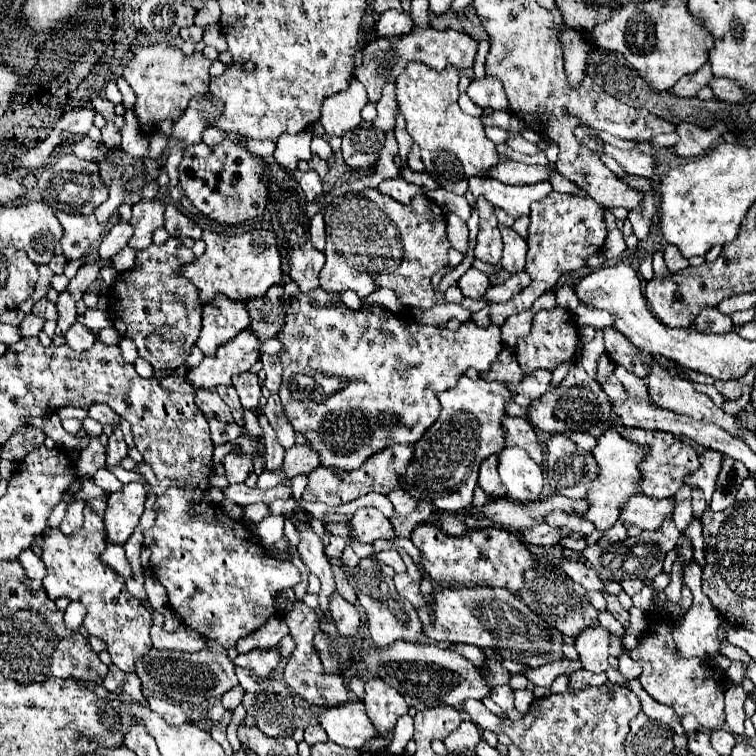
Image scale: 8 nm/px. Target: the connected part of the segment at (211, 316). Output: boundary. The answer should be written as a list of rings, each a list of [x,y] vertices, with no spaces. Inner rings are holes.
[[[215,297],[203,305],[203,327],[197,339],[197,347],[205,355],[215,355],[215,349],[233,339],[239,331],[247,329],[251,317],[245,301],[231,301],[229,297]]]

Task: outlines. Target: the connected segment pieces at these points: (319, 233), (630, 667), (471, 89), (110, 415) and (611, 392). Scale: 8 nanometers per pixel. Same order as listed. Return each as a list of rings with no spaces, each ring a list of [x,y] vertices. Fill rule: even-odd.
[[[321,211],[311,219],[309,235],[311,235],[311,241],[313,241],[315,249],[323,251],[325,249],[325,223],[323,223],[323,213]]]
[[[625,651],[619,655],[619,671],[627,677],[627,679],[637,679],[641,675],[641,667],[637,661],[633,661]]]
[[[493,77],[473,79],[471,85],[467,87],[467,95],[471,97],[473,103],[477,103],[483,109],[491,107],[491,109],[509,111],[509,103],[499,79],[493,79]]]
[[[93,403],[93,405],[89,405],[89,407],[87,407],[87,413],[89,413],[91,419],[99,421],[101,425],[111,423],[111,421],[117,417],[117,415],[111,411],[111,407],[107,407],[107,405],[103,405],[103,403]]]
[[[609,375],[601,385],[603,385],[603,389],[605,389],[605,393],[607,393],[607,397],[609,397],[611,401],[623,401],[623,399],[627,397],[625,387],[617,381],[615,375]]]

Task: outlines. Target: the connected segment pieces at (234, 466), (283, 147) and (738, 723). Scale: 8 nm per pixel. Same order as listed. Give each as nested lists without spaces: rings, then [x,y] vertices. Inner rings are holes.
[[[235,453],[225,455],[223,467],[225,467],[225,477],[229,483],[241,483],[253,471],[251,457],[249,455],[235,455]]]
[[[301,131],[295,135],[281,135],[277,141],[277,149],[273,153],[273,159],[281,163],[281,167],[287,167],[289,171],[297,171],[299,161],[311,159],[311,133]]]
[[[729,687],[725,691],[725,715],[727,715],[727,727],[735,733],[735,735],[743,735],[743,719],[745,719],[745,711],[743,711],[743,703],[747,699],[747,693],[743,691],[743,687]]]

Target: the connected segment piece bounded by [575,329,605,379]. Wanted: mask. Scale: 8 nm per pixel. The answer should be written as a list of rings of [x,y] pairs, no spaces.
[[[601,329],[597,331],[597,335],[589,341],[589,343],[581,343],[577,347],[577,363],[589,373],[589,377],[595,379],[595,369],[597,369],[597,359],[599,355],[605,353],[605,347],[603,347],[603,339],[601,339]]]

